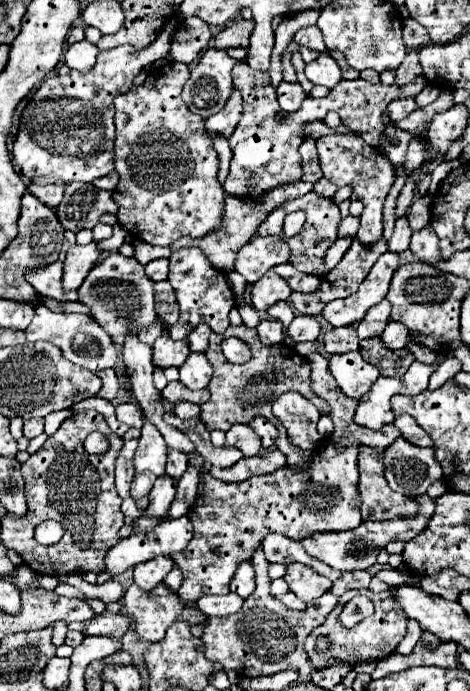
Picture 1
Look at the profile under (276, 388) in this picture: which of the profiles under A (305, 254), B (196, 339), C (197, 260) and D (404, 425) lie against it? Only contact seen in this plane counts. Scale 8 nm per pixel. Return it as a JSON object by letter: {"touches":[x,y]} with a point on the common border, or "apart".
{"A":"apart","B":{"touches":[208,342]},"C":{"touches":[224,331]},"D":"apart"}

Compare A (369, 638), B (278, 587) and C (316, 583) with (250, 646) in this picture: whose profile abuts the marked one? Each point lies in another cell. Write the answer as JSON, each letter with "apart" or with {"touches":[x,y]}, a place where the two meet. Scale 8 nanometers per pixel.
{"A":{"touches":[322,623]},"B":{"touches":[286,605]},"C":{"touches":[318,597]}}

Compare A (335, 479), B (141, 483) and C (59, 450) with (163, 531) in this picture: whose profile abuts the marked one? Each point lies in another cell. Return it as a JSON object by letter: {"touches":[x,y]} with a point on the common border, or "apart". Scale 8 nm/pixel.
{"A":{"touches":[190,539]},"B":"apart","C":{"touches":[108,551]}}

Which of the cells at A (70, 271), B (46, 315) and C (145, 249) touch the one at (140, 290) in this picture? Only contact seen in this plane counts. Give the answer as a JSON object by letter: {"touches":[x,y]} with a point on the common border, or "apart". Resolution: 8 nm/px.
{"A":{"touches":[87,274]},"B":{"touches":[104,330]},"C":{"touches":[138,261]}}

